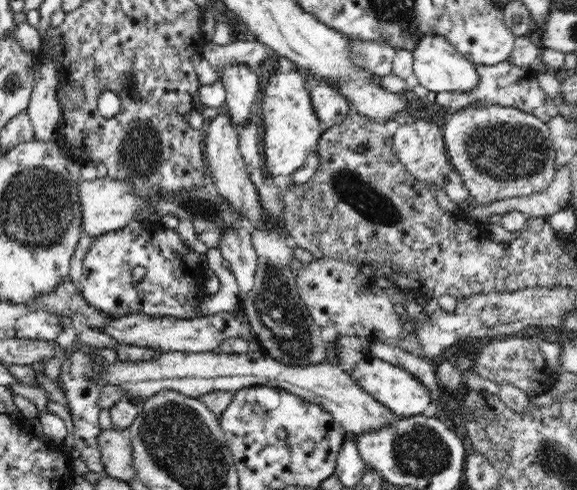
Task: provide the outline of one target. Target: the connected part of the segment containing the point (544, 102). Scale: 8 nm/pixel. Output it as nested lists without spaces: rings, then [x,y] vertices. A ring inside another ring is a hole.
[[[506,61],[500,64],[477,67],[477,70],[479,85],[474,92],[467,95],[453,92],[437,93],[434,102],[450,111],[463,109],[463,107],[469,106],[473,101],[511,107],[523,113],[534,115],[543,124],[549,123],[554,117],[559,115],[557,106],[539,84],[538,72],[534,72],[530,66],[519,67]]]

